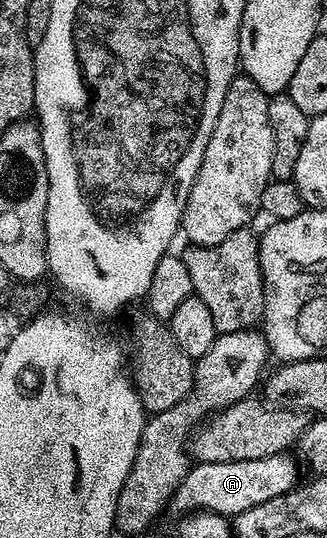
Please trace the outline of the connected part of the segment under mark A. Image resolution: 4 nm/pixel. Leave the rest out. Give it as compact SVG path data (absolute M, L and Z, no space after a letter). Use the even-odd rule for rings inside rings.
M281 454L270 458L258 458L250 462L214 462L213 464L197 463L189 467L184 481L170 501L171 511L187 514L197 510L216 512L219 516L234 518L250 506L259 506L261 502L270 502L291 488L297 487L296 464L291 455Z

